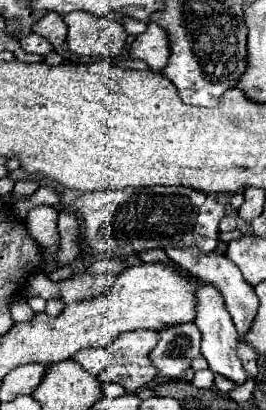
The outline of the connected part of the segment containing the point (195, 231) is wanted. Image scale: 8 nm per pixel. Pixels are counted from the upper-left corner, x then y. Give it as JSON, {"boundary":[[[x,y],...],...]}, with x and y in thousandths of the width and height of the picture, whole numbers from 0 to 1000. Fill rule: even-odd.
{"boundary":[[[474,456],[451,466],[353,466],[308,476],[278,510],[316,529],[316,588],[353,627],[519,627],[526,612],[579,602],[714,602],[737,593],[767,617],[820,598],[820,544],[850,524],[835,495],[797,476],[707,456]]]}

